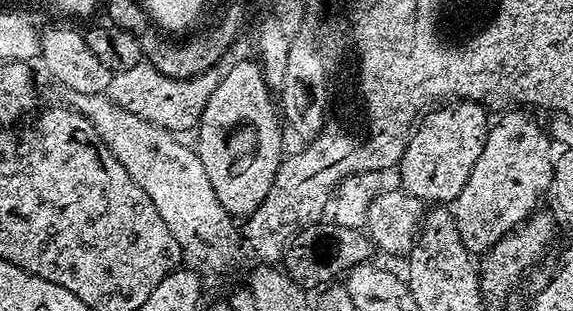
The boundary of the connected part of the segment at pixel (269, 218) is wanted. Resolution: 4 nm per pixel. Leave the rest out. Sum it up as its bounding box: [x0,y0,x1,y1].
[242,147,344,263]

